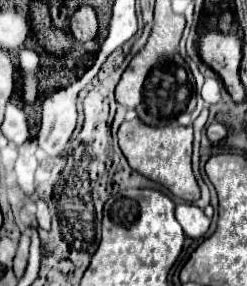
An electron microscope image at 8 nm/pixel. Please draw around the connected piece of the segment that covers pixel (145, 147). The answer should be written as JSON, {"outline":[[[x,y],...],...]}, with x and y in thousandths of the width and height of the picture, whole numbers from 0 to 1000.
{"outline":[[[543,413],[526,427],[494,427],[478,490],[518,573],[559,608],[656,643],[737,699],[794,706],[810,692],[810,657],[769,580],[777,441],[599,441],[567,413]]]}

